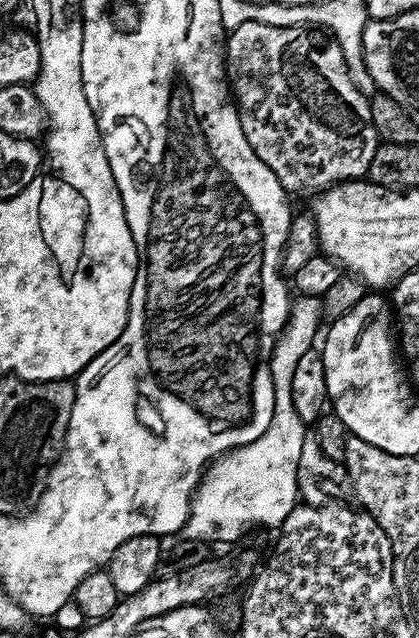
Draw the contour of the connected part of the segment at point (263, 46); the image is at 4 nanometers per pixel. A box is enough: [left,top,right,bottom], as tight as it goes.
[225,23,381,195]

